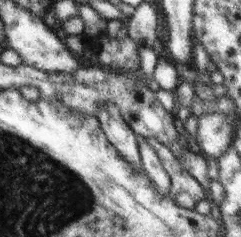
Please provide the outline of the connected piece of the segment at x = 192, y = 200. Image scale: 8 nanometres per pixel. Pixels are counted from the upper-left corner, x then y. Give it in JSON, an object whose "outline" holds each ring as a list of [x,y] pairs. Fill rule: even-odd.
{"outline":[[[152,137],[146,138],[146,142],[155,150],[164,169],[168,172],[171,179],[171,191],[169,195],[174,198],[174,201],[178,199],[178,204],[185,208],[193,209],[200,200],[206,199],[204,189],[182,167],[177,157],[174,157],[169,150],[169,146],[165,146],[158,139]]]}

